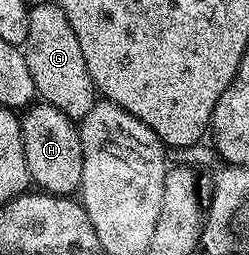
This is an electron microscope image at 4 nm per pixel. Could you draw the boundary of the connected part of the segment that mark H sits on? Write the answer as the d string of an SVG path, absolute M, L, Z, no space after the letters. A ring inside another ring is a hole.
M43 100L27 107L20 118L20 131L26 152L28 177L45 194L72 196L81 189L83 174L82 140L73 119Z

